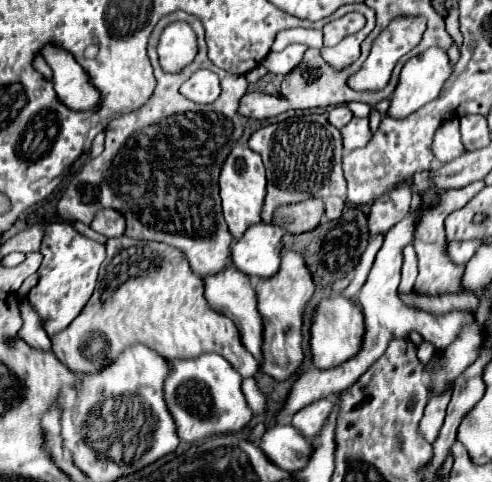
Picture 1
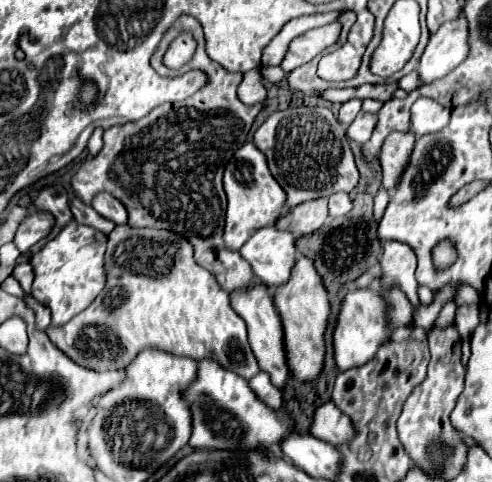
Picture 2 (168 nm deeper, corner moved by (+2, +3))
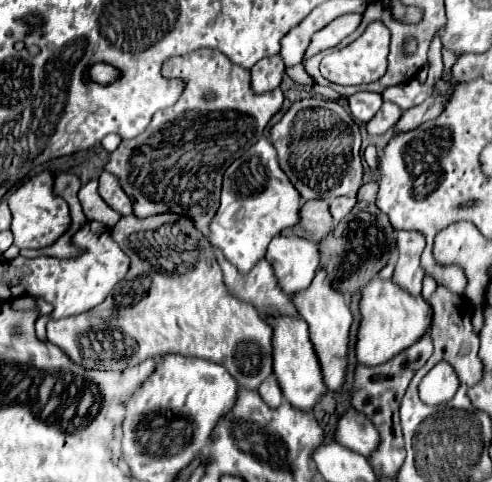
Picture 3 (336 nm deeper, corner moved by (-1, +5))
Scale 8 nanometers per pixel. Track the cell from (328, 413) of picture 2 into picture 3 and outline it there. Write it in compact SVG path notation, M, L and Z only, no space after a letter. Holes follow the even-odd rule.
M349 409L339 419L335 435L337 435L339 445L343 445L363 457L369 457L379 447L379 431L363 413L359 413L355 409Z

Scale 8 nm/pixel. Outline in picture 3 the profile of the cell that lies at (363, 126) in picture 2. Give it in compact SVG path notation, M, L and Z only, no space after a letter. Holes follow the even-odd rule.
M385 101L383 107L379 109L379 113L375 115L375 119L371 119L371 123L367 123L367 131L377 135L377 133L385 133L387 129L395 127L395 123L399 121L399 117L403 115L403 109L397 107L391 101Z

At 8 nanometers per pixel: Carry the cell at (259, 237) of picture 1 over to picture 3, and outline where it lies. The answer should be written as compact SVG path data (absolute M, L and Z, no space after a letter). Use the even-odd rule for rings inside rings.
M275 237L269 243L265 259L279 275L279 287L293 297L307 289L319 269L319 245L299 237Z

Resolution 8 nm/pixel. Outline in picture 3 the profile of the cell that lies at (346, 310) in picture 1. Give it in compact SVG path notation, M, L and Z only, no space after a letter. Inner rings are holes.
M373 279L363 289L361 313L363 321L357 335L357 359L363 365L379 365L393 359L397 353L429 333L433 323L433 309L421 295L411 295L397 283L383 279Z

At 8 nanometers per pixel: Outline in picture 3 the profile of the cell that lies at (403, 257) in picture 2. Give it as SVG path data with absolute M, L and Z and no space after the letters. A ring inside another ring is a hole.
M399 231L397 233L397 249L399 249L399 261L395 265L393 281L407 287L411 295L421 293L421 281L423 281L423 267L419 263L419 257L425 247L425 237L419 231Z

